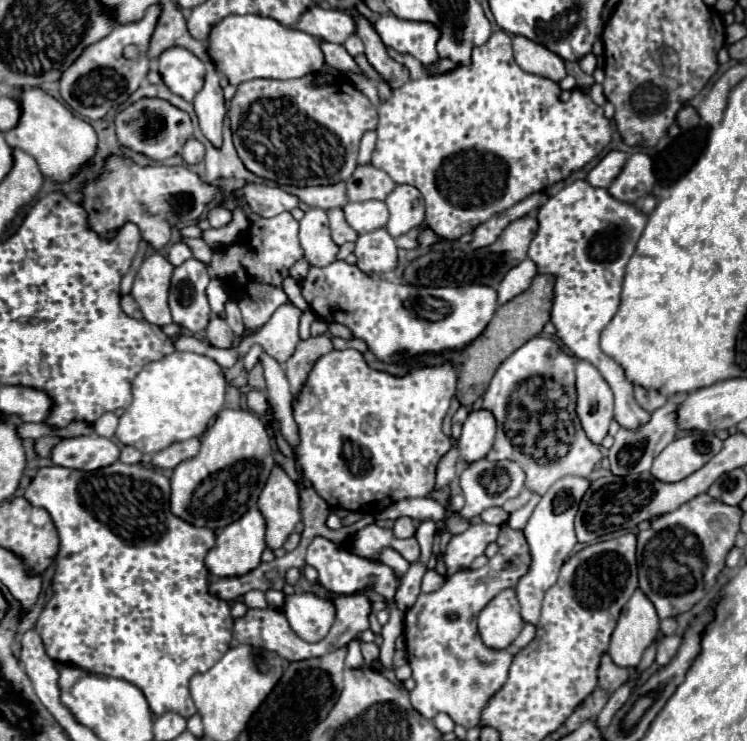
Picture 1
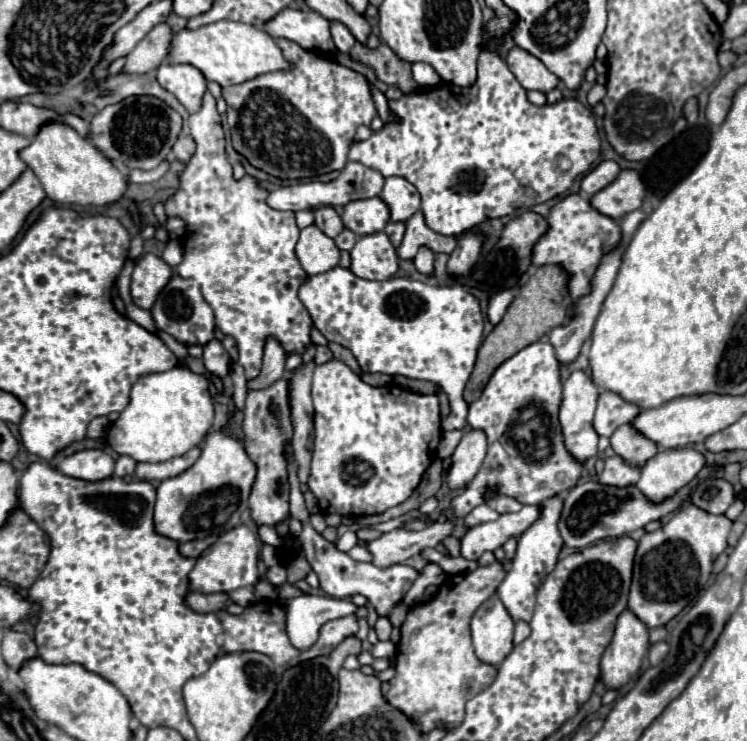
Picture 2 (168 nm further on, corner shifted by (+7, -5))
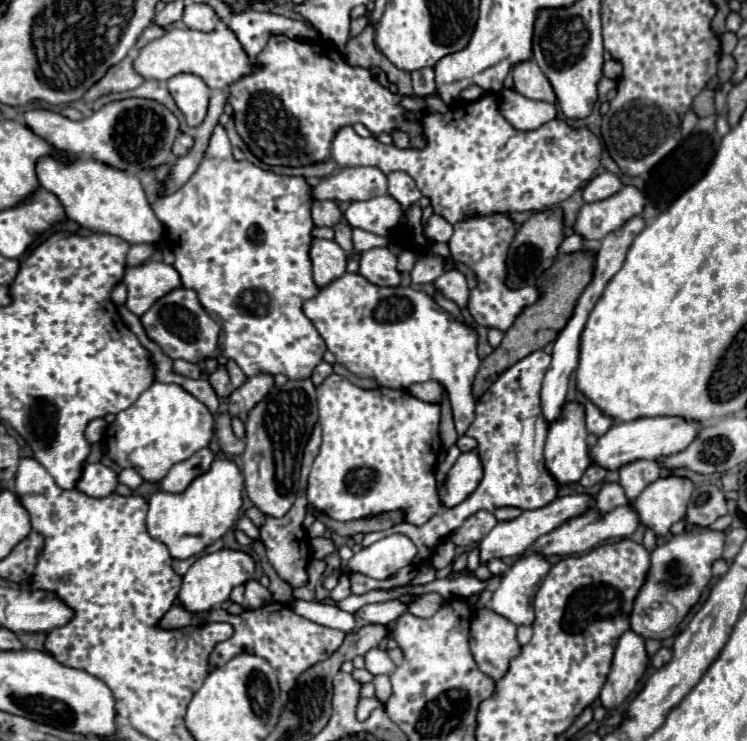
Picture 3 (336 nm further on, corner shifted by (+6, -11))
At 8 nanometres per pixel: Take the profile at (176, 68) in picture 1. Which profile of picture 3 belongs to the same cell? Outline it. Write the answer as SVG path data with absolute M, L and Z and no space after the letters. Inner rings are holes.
M181 73L167 81L169 93L173 95L179 111L185 115L189 127L197 127L203 123L207 115L207 105L211 97L211 89L197 75Z

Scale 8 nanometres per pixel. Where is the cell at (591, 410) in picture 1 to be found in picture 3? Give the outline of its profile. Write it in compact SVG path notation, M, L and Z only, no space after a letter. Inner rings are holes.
M567 401L561 409L559 419L553 421L547 435L545 445L545 465L549 473L563 485L563 483L575 483L581 479L583 471L593 463L591 447L587 443L587 431L585 431L585 407L577 401Z

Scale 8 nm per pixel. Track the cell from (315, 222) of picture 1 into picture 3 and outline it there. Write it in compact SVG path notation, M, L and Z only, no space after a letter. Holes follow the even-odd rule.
M313 239L309 255L313 263L313 279L319 287L329 285L333 279L345 273L347 253L335 241Z

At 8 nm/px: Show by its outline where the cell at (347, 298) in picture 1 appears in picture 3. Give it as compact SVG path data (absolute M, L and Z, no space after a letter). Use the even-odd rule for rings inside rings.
M343 273L327 287L321 287L319 295L303 303L303 311L313 321L335 359L357 377L375 379L377 385L391 389L407 389L411 383L439 381L449 393L455 429L459 435L465 435L467 427L475 419L475 399L471 395L471 385L481 363L477 355L479 335L471 325L451 319L451 313L439 309L439 305L425 291L411 287L377 287L359 273Z

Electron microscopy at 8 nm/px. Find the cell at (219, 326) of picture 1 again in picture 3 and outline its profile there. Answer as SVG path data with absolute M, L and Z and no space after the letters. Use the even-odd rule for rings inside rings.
M217 365L215 373L209 375L209 383L211 383L211 387L215 389L215 393L217 393L219 397L227 397L227 395L231 395L231 391L233 391L233 385L231 385L231 381L229 381L229 375L227 375L225 365Z

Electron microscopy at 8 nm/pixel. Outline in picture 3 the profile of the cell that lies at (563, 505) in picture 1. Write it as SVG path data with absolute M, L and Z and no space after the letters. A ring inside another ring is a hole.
M529 549L519 561L515 561L503 575L499 587L495 589L493 597L491 597L491 609L495 609L495 613L507 617L511 623L515 625L533 625L533 595L537 593L537 587L541 585L541 579L545 579L545 575L549 573L551 563L545 559L545 555L537 555L537 551Z

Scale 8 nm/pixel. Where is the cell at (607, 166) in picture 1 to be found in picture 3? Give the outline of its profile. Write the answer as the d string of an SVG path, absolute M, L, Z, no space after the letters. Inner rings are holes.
M601 173L595 179L591 179L585 189L583 189L583 199L585 203L593 203L593 201L601 201L611 197L613 193L617 193L623 187L621 179L615 173Z

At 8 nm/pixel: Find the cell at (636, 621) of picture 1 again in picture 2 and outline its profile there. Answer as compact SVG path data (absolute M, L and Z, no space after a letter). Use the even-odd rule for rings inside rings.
M626 609L618 617L614 639L602 655L600 669L606 689L618 689L626 685L640 671L648 647L648 627Z

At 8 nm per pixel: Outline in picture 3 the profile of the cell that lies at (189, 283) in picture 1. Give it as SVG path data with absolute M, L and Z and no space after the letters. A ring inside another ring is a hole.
M177 287L169 295L161 297L143 317L141 323L147 335L161 345L165 355L171 359L185 359L191 363L203 363L205 357L211 357L217 351L219 339L219 325L207 315L201 307L197 293L193 289Z

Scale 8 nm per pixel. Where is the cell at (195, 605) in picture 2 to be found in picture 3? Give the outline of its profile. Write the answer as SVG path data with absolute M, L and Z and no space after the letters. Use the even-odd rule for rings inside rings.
M177 603L167 611L167 615L161 621L161 627L179 629L179 627L187 627L187 625L203 625L203 621L205 621L205 613L191 613L183 605Z

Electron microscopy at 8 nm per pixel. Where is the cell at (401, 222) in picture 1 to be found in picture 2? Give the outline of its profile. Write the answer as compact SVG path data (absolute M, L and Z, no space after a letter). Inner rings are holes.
M388 177L380 197L388 203L392 221L408 221L420 209L420 193L404 177Z

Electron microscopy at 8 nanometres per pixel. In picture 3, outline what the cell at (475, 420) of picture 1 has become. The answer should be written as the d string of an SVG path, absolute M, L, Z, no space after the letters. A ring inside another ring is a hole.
M477 451L461 453L447 475L445 485L439 489L439 499L443 507L455 507L461 501L465 501L475 491L481 477L483 477L483 467Z

